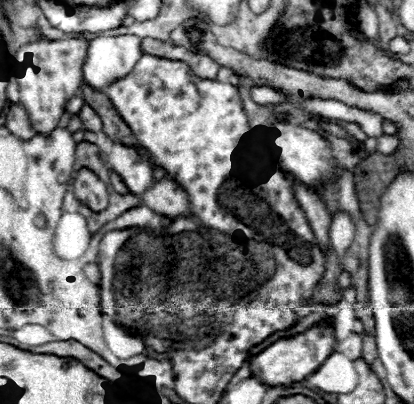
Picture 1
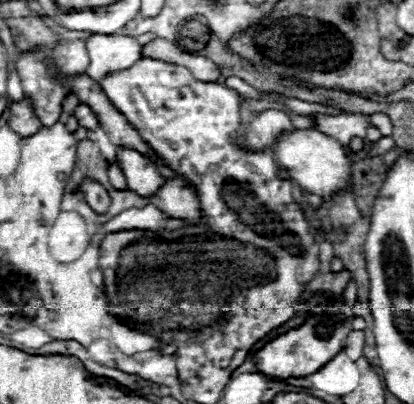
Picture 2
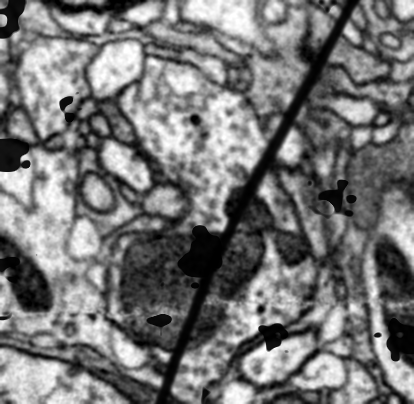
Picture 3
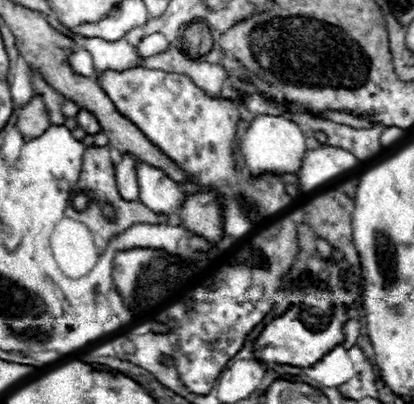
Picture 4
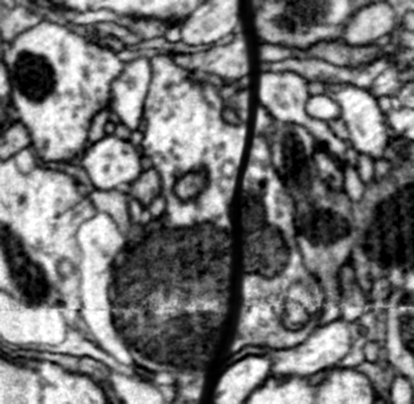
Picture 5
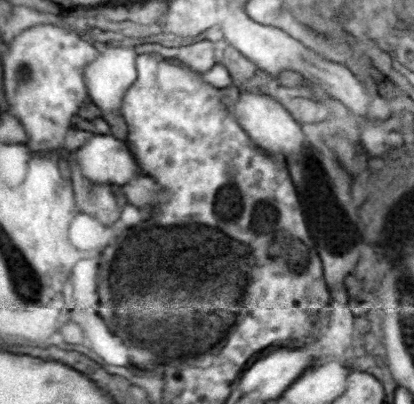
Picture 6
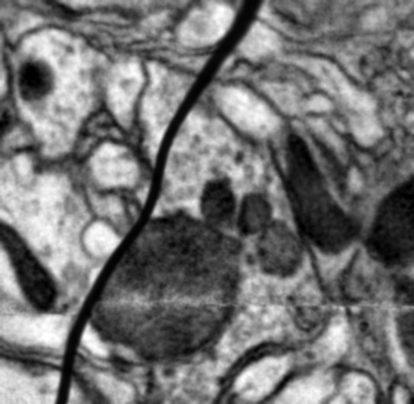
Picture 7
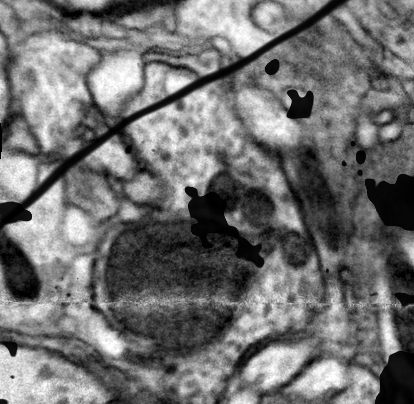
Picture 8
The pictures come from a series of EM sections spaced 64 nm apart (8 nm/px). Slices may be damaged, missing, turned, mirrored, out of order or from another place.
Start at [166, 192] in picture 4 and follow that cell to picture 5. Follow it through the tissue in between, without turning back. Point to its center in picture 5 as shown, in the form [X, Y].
[111, 161]

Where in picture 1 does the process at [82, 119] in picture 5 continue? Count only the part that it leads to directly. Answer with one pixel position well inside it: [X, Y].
[49, 71]

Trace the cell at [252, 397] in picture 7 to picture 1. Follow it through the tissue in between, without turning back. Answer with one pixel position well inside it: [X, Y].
[287, 361]

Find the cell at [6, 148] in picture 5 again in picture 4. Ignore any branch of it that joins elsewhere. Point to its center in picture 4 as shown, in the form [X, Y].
[32, 121]

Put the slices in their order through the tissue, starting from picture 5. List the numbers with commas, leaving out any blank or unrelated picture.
5, 7, 6, 8, 3, 1, 2, 4

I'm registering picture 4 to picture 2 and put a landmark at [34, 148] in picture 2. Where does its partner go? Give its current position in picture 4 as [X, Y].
[39, 155]

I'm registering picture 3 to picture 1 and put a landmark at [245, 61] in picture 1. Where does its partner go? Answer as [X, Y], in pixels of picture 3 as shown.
[257, 68]

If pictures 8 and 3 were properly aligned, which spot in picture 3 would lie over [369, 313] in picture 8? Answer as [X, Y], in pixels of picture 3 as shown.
[363, 312]

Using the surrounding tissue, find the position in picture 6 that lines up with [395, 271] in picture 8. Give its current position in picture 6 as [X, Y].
[399, 276]

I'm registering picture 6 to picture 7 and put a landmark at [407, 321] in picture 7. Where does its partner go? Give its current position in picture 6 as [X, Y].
[411, 323]

